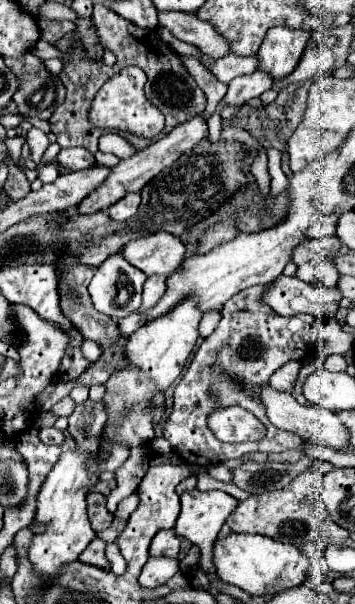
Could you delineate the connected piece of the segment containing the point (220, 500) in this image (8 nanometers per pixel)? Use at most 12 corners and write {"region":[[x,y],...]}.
{"region":[[188,490],[176,534],[200,548],[214,572],[212,544],[238,506],[222,490]]}

